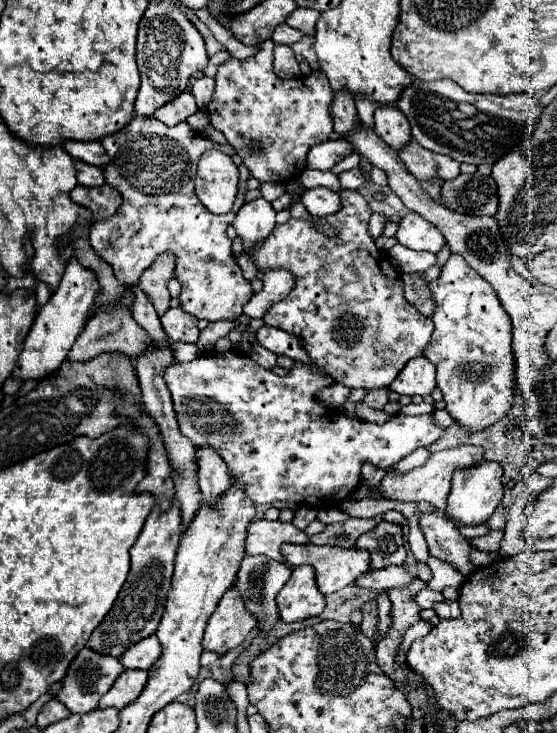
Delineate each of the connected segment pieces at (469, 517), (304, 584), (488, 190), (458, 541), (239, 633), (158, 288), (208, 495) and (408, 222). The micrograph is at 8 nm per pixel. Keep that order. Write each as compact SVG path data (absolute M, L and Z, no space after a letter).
M480 463L452 477L452 491L446 505L446 515L462 525L482 525L490 519L502 501L502 467L498 463Z
M310 565L292 569L292 577L276 597L280 617L288 623L320 615L326 607L326 599L316 585L316 573Z
M480 173L474 175L458 175L442 185L444 203L466 215L490 215L494 217L498 211L498 187L492 177L484 177Z
M440 513L420 517L420 527L432 557L452 565L464 577L472 575L476 567L470 561L472 543L458 531L458 525Z
M228 589L228 593L224 593L216 611L208 619L202 645L206 651L224 655L230 649L238 647L254 627L256 617L244 609L244 601L238 591Z
M160 253L154 265L150 265L148 271L144 271L138 281L138 287L148 295L158 315L164 315L168 311L170 293L166 285L174 275L174 267L176 267L176 259L172 257L172 253Z
M198 447L196 457L204 503L214 505L216 499L220 499L232 487L232 475L228 473L228 467L212 447Z
M408 213L406 217L402 217L396 239L408 249L430 253L438 253L446 245L444 235L418 213Z

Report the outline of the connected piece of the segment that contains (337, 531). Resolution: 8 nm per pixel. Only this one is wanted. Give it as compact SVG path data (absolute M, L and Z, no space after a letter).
M348 519L346 523L330 523L318 535L310 537L314 545L340 545L340 547L354 547L356 539L374 529L376 523L372 519Z

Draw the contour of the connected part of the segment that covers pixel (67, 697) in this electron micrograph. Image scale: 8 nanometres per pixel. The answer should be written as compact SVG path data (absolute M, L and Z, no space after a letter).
M84 647L72 661L66 677L62 679L62 689L56 693L56 699L62 701L72 713L88 713L98 707L100 697L114 685L116 677L124 671L120 657L104 657L102 653L94 653L92 649Z

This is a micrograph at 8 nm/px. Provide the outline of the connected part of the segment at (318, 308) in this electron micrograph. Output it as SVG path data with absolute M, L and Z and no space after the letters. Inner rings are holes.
M342 189L340 203L340 211L328 217L292 217L286 223L276 225L268 239L252 247L252 259L260 273L272 269L290 269L294 275L294 289L288 293L288 297L268 309L264 323L296 335L302 341L308 357L338 383L344 383L350 389L378 389L380 385L390 385L412 357L424 353L432 337L432 321L406 301L402 275L392 269L386 253L376 247L374 237L368 231L368 219L372 215L368 201L358 191ZM320 223L328 223L336 235L318 231Z

